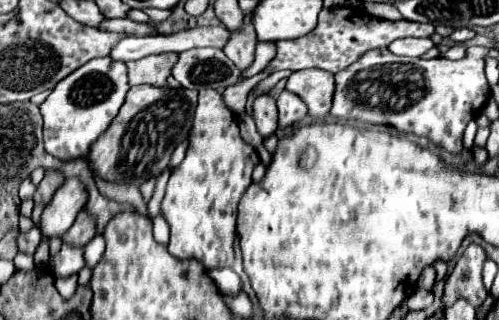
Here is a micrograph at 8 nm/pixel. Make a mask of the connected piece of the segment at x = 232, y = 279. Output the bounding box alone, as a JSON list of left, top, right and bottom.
[207,268,239,294]

